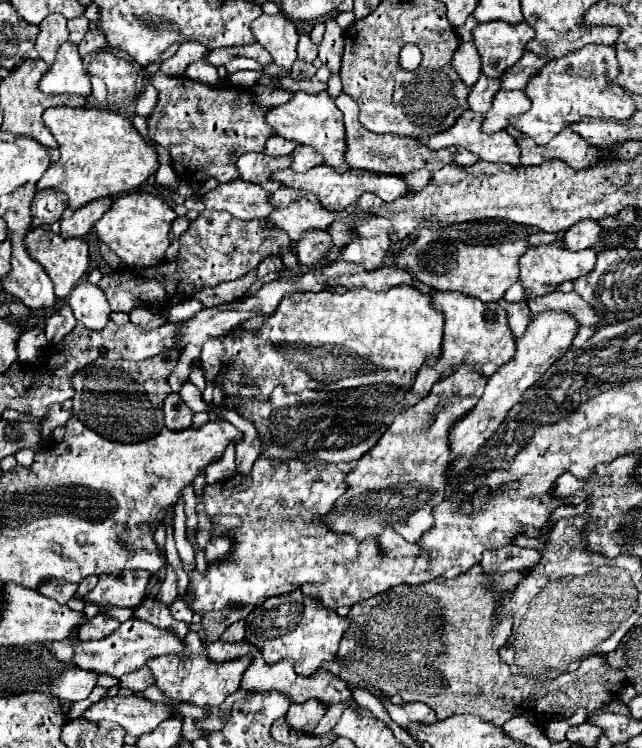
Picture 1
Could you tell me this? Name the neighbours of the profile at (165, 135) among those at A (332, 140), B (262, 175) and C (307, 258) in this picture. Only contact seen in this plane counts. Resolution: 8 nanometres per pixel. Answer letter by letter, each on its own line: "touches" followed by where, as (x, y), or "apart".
A: touches (267, 123)
B: touches (240, 155)
C: apart

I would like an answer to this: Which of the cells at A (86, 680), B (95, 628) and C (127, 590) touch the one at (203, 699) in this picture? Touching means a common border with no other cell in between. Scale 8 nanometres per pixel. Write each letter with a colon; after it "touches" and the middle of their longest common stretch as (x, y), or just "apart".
A: apart
B: apart
C: apart

